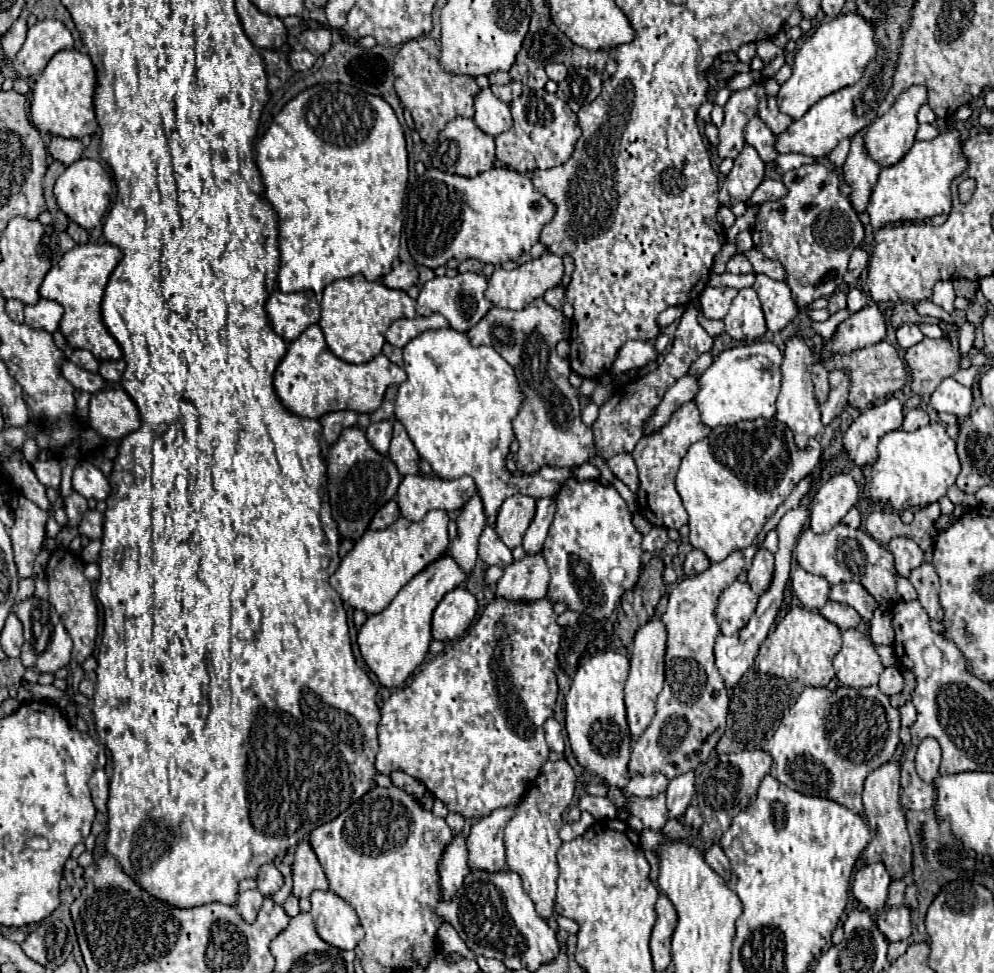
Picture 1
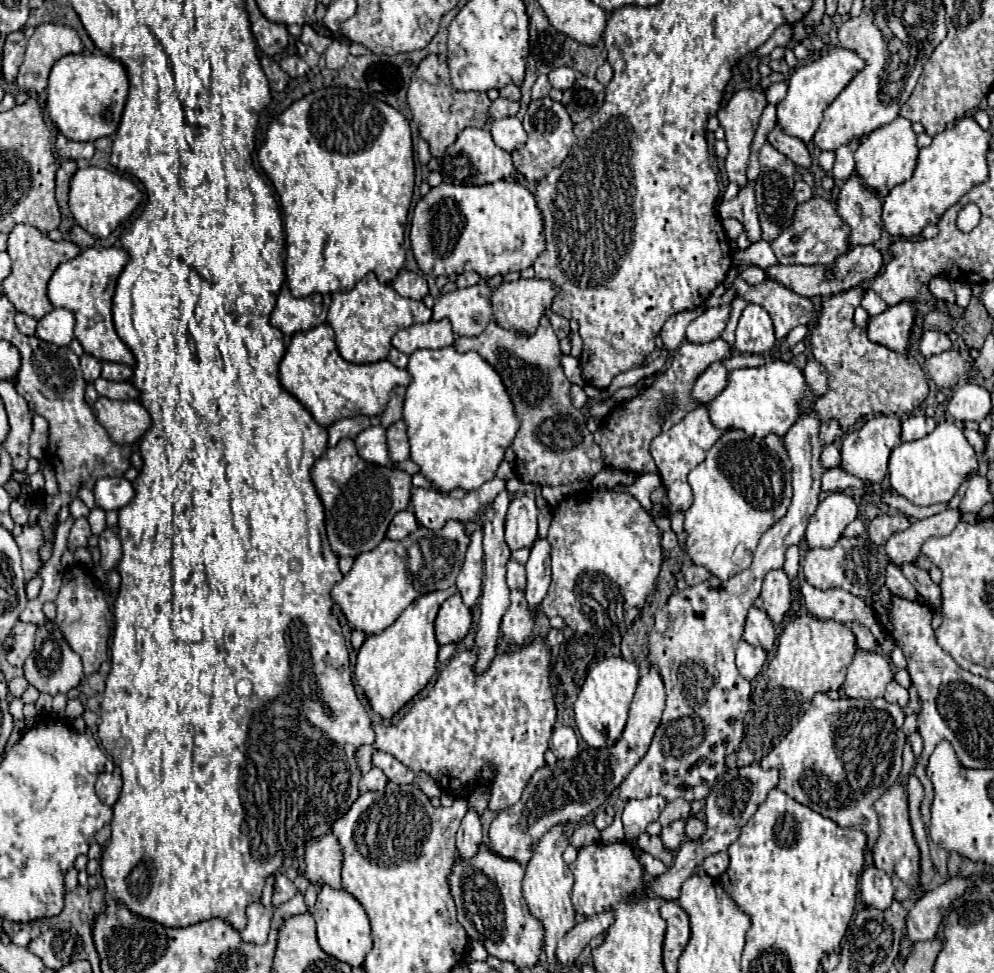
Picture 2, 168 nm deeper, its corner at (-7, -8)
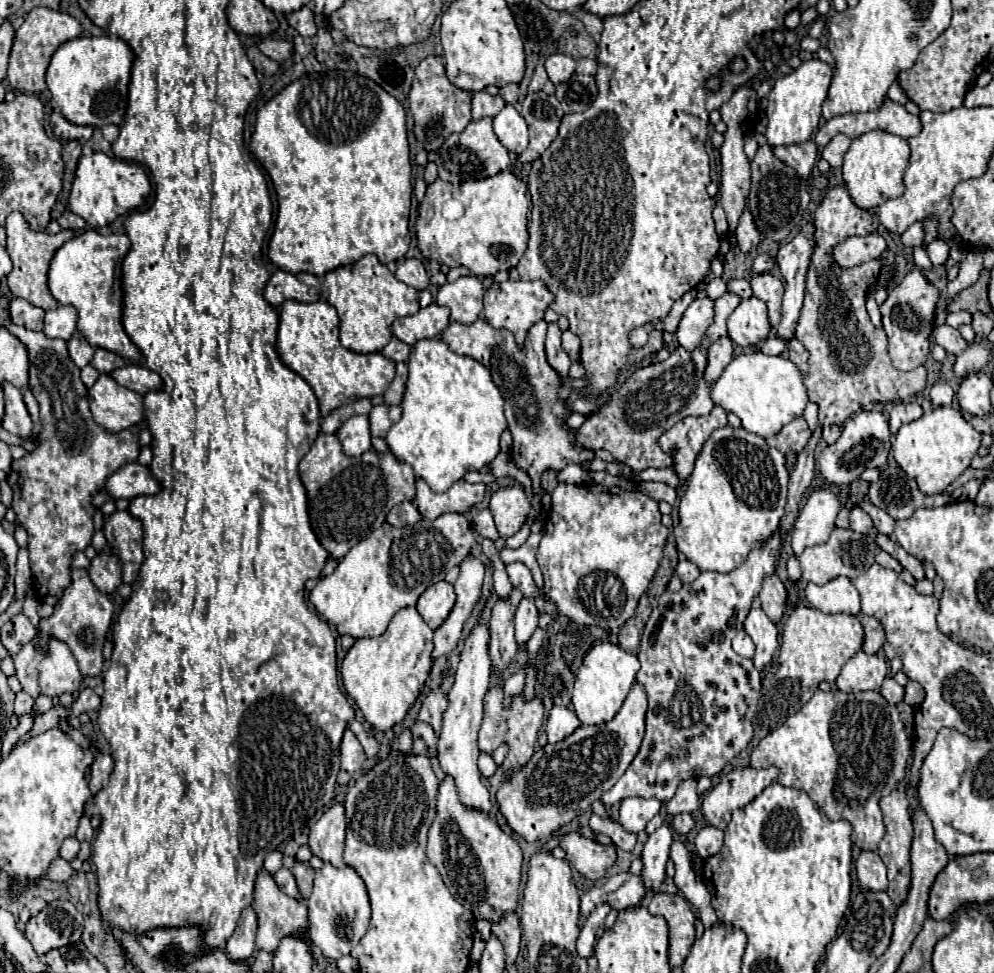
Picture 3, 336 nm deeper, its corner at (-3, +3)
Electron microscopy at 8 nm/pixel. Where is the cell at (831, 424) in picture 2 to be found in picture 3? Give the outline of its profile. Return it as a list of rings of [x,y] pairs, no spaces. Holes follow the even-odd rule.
[[[816,429],[812,433],[809,439],[806,449],[802,453],[798,453],[798,463],[796,467],[792,469],[790,473],[790,483],[788,483],[788,503],[786,503],[786,513],[782,515],[780,519],[780,537],[786,539],[796,517],[798,517],[798,511],[800,511],[800,501],[806,493],[806,489],[810,487],[812,483],[812,477],[814,477],[814,465],[816,465],[816,459],[814,459],[814,447],[816,447],[818,441],[822,437],[822,430]]]

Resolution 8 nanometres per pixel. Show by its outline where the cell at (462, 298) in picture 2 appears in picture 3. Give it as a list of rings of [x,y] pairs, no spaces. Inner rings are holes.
[[[460,277],[454,283],[446,283],[438,289],[436,303],[450,307],[450,321],[474,323],[482,313],[484,287],[478,277]]]

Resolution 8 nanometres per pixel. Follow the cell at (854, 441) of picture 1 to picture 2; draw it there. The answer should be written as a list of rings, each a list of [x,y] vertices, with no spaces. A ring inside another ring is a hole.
[[[894,414],[888,416],[878,416],[874,420],[868,420],[860,430],[856,432],[848,432],[842,440],[842,468],[858,478],[862,478],[864,482],[882,482],[886,476],[886,466],[888,466],[888,456],[890,452],[902,442],[900,440],[900,420]]]

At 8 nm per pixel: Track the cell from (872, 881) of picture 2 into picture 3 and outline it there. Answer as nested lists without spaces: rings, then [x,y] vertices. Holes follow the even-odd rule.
[[[862,851],[854,863],[858,883],[868,891],[884,891],[888,885],[886,865],[876,851]]]

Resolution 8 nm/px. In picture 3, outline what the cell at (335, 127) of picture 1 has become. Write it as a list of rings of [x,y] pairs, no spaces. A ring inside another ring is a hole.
[[[352,71],[310,73],[286,85],[256,117],[252,155],[268,171],[278,197],[278,217],[268,243],[270,261],[292,273],[304,269],[316,277],[374,253],[382,265],[404,257],[410,245],[410,155],[404,107],[378,83]]]

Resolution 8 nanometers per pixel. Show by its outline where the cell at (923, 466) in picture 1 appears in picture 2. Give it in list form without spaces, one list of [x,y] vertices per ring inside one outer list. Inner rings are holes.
[[[950,422],[938,424],[932,434],[920,440],[902,442],[892,450],[888,462],[890,490],[918,506],[950,502],[952,496],[958,492],[960,484],[964,482],[964,478],[976,470],[978,470],[978,458],[974,448],[968,444],[962,430]]]

